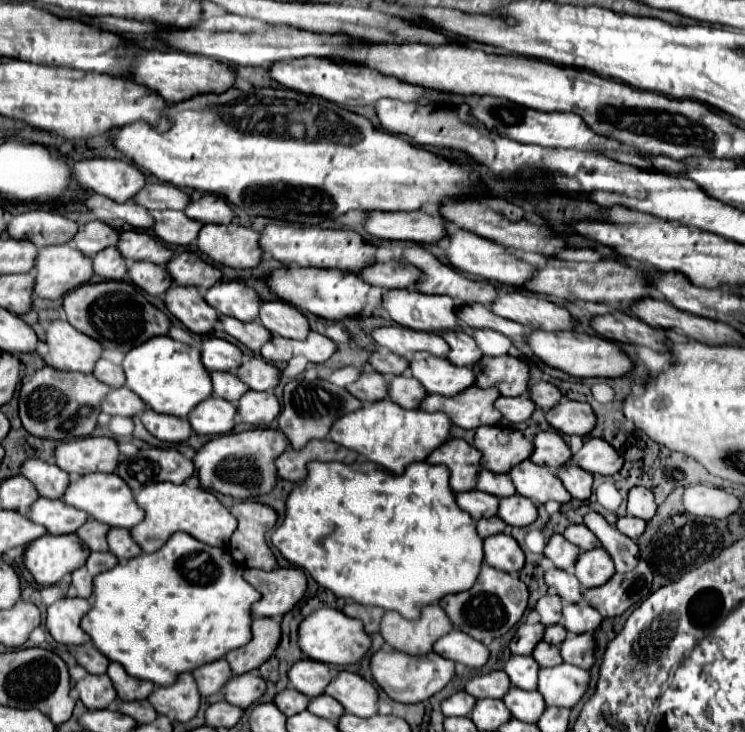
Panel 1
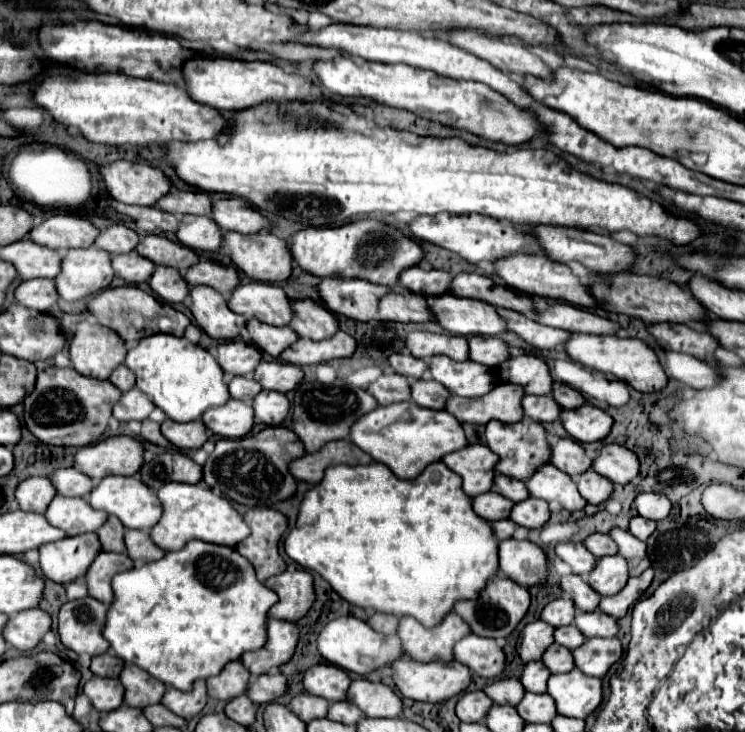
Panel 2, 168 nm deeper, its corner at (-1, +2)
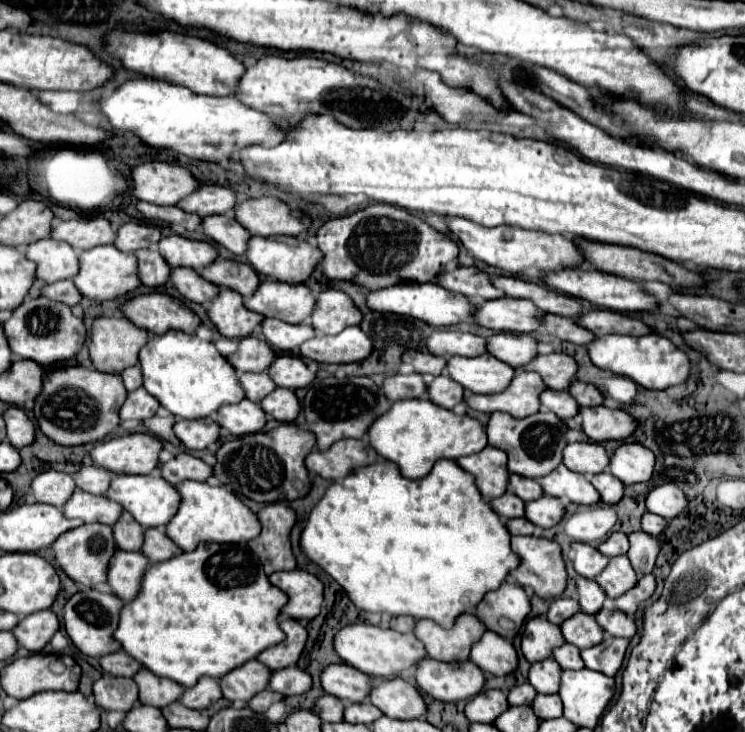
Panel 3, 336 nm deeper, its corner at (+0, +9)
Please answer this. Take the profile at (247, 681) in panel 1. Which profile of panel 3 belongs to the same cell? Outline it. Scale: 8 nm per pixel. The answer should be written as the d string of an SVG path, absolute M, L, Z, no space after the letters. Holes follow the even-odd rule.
M288 666L284 670L272 672L270 688L274 692L282 692L286 696L304 694L304 692L308 692L312 688L312 678L308 676L308 672L300 670L298 666Z

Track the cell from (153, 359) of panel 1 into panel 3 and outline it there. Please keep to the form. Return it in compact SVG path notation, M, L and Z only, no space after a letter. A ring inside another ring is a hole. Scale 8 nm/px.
M166 332L152 336L140 350L140 366L144 374L144 388L178 418L206 418L224 404L236 404L244 398L232 364L216 350L212 342L204 342L194 334Z

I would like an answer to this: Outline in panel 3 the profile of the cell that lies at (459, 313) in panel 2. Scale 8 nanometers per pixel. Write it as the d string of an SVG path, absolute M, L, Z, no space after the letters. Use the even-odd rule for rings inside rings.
M498 298L498 300L486 300L476 304L476 314L474 320L484 326L490 328L494 332L516 332L516 334L532 334L540 330L540 316L544 316L546 312L540 312L530 300L520 300L520 298Z

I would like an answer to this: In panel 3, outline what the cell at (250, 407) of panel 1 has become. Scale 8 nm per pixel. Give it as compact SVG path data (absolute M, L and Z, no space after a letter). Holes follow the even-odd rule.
M276 388L262 400L262 408L278 422L294 422L300 412L300 402L292 390Z

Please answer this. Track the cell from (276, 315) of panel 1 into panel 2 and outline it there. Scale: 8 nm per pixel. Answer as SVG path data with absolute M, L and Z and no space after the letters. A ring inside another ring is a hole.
M311 299L293 303L293 319L289 327L299 335L313 341L325 339L337 331L337 317Z

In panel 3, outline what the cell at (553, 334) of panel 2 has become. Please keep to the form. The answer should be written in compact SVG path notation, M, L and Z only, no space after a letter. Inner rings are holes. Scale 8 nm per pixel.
M546 314L542 318L542 324L546 326L546 330L554 336L558 336L560 340L568 340L572 344L580 344L586 346L592 340L596 340L596 336L592 332L588 332L586 328L580 328L580 324L576 324L574 318L566 318L566 316L556 316L556 314Z

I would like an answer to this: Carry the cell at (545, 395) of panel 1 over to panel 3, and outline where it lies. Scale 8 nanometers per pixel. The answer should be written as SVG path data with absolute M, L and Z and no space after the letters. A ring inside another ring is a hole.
M572 382L570 394L578 400L580 406L600 406L604 402L602 392L594 384L586 384L586 382Z

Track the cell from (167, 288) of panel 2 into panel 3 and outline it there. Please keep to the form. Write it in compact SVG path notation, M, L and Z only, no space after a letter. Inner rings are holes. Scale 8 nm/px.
M174 268L172 270L172 282L176 284L178 292L184 298L188 298L196 304L206 304L206 294L208 294L208 302L212 302L216 298L216 292L220 292L220 288L216 284L204 280L192 268Z

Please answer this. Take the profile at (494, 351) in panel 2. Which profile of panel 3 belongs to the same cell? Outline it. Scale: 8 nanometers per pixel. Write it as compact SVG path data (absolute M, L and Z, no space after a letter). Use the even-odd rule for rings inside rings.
M500 332L488 338L488 352L498 360L510 364L512 368L524 368L528 360L532 360L538 340L532 334L514 334L514 332Z

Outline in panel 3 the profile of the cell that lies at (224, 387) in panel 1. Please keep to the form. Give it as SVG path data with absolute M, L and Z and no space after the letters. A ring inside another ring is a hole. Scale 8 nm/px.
M264 372L264 374L242 374L240 376L240 384L246 392L246 398L252 402L262 402L264 396L268 396L270 392L276 390L276 384L272 382L272 378Z

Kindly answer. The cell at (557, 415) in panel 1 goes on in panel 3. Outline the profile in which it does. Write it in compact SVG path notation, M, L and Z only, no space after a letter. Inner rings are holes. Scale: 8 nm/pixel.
M606 406L580 408L582 430L594 442L626 440L634 434L638 422L624 410L612 410Z

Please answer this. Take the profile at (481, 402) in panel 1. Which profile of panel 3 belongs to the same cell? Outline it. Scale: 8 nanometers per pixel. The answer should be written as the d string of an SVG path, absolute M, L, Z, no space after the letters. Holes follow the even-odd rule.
M518 372L512 384L500 394L466 394L464 402L480 412L508 412L512 418L526 418L540 410L540 392L546 390L536 372Z

